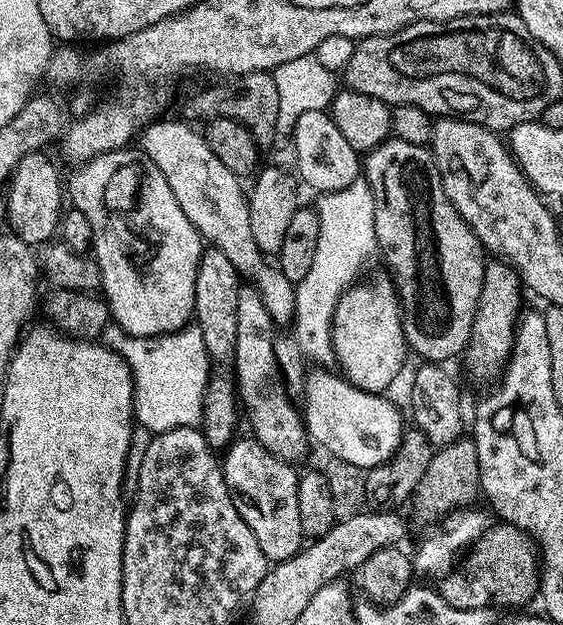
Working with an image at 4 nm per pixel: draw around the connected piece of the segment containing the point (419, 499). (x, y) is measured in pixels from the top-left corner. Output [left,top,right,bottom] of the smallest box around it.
[413,438,480,526]

